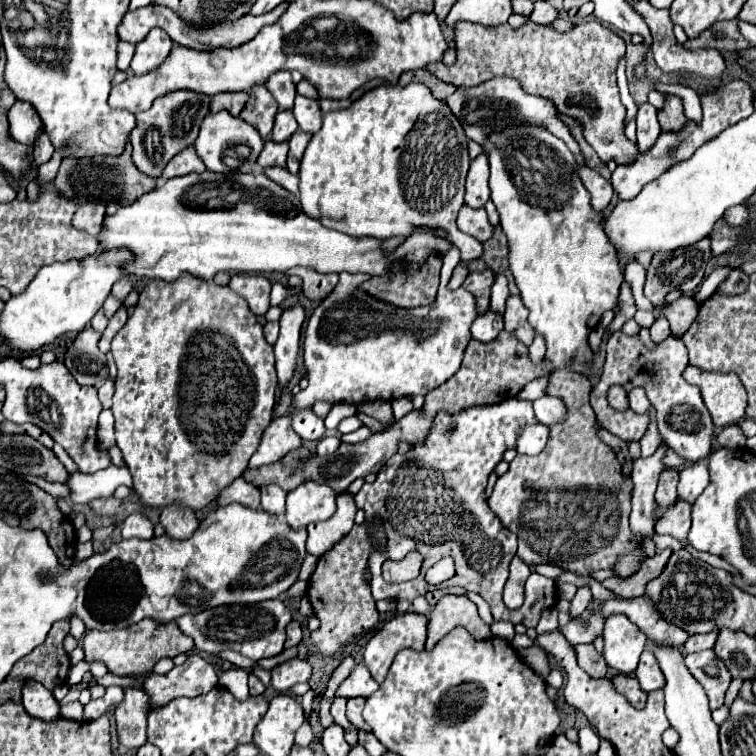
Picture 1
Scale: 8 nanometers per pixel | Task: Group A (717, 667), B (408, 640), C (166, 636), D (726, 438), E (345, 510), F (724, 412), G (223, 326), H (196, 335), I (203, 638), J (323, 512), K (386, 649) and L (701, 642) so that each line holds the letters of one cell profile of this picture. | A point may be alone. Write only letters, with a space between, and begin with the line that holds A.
A
B K
C
D
E
F
G H
I
J
L

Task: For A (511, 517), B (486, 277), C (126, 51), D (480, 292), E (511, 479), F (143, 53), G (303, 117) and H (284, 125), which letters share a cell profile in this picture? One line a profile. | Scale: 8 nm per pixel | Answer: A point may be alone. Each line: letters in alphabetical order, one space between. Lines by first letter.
A E
B D
C
F
G
H

